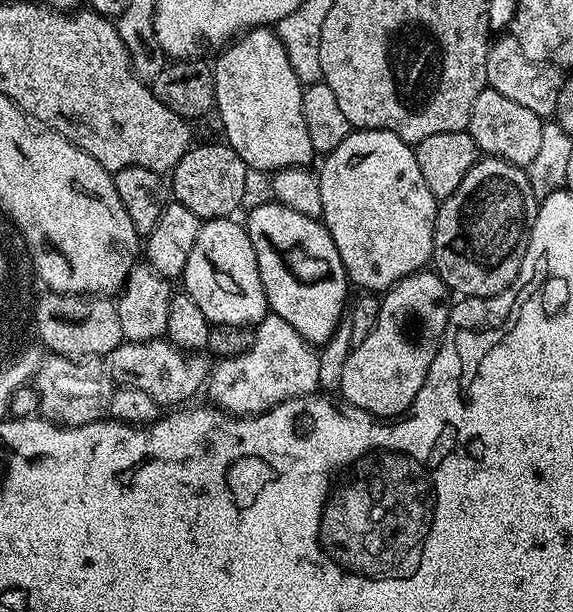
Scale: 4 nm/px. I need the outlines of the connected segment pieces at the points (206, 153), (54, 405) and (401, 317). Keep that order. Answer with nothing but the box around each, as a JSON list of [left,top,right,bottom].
[[170,142,248,222],[34,354,114,428],[339,270,450,418]]

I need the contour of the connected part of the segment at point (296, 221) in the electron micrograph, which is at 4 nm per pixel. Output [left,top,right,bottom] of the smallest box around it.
[246,202,350,344]

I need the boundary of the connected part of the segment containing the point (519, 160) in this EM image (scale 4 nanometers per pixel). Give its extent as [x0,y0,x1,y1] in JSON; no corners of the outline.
[466,87,545,166]

